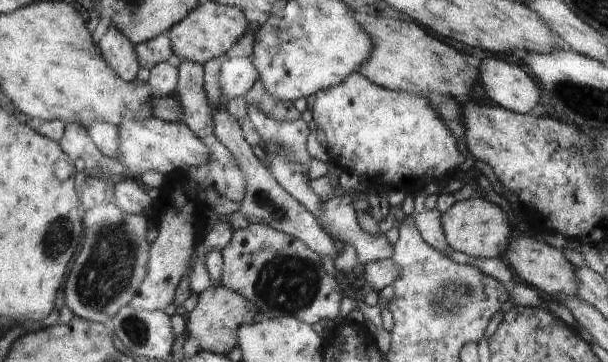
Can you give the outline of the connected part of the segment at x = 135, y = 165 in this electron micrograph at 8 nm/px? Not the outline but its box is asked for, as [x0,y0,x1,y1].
[117,116,210,180]

